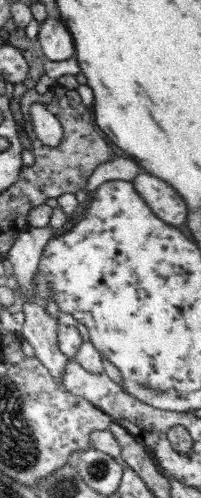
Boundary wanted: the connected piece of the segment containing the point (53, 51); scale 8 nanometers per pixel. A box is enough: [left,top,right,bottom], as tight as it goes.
[37,18,74,62]

